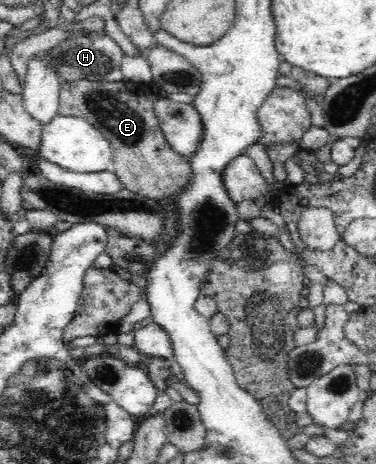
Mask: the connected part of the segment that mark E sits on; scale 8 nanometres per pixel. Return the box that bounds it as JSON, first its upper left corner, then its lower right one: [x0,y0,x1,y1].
[59,82,189,199]

